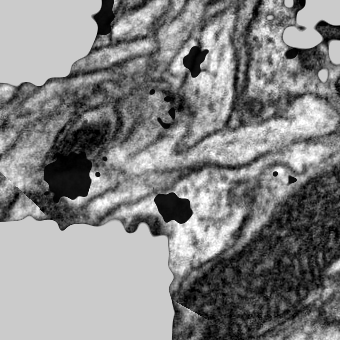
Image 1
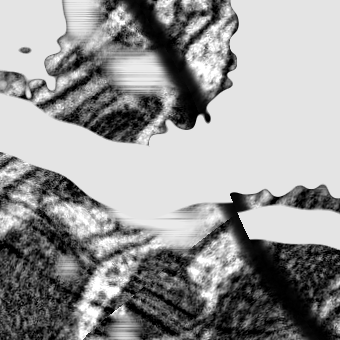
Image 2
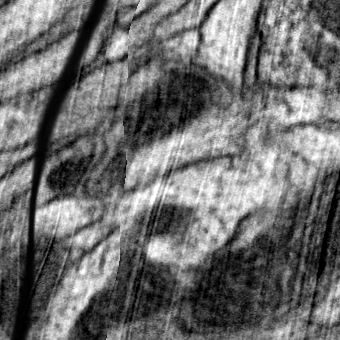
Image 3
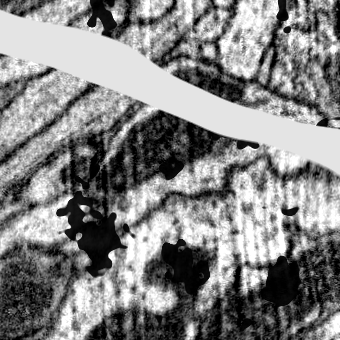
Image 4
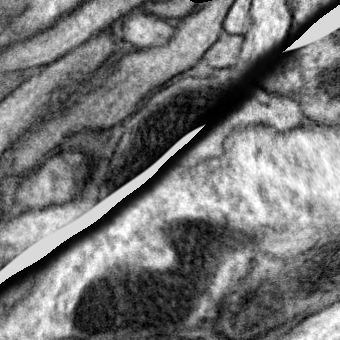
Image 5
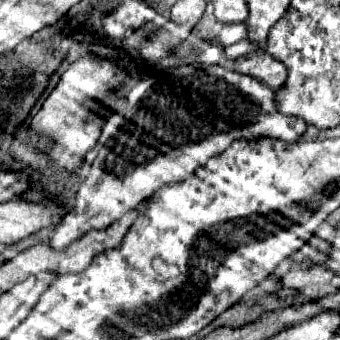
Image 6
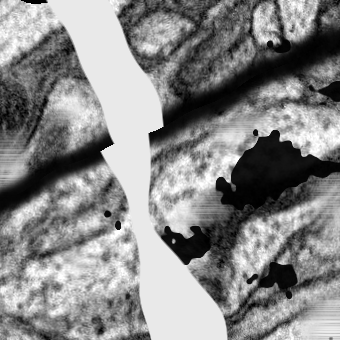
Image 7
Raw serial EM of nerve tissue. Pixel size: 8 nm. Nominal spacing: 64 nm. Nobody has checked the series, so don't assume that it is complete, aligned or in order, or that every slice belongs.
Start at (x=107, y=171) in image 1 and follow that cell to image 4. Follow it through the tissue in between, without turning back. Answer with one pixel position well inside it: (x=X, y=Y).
(x=46, y=226)

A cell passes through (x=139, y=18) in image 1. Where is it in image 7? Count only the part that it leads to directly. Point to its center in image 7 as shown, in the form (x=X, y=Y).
(x=160, y=28)

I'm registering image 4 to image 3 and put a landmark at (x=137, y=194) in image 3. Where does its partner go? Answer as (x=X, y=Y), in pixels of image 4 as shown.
(x=143, y=232)

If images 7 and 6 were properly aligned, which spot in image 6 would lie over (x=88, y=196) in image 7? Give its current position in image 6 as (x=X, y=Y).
(x=116, y=215)

